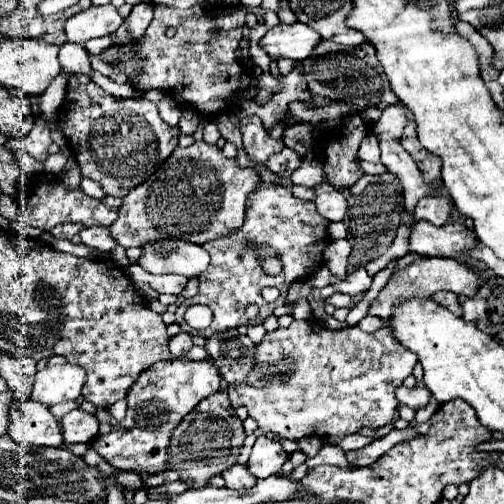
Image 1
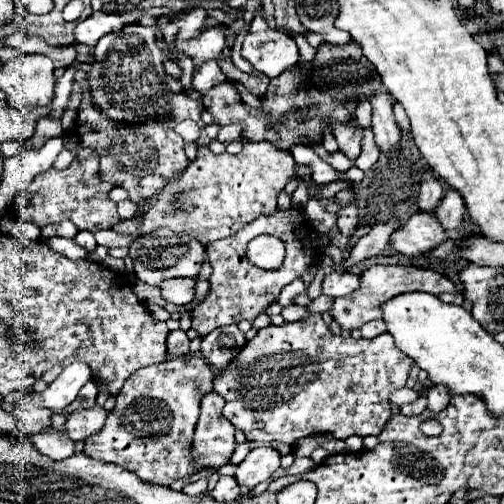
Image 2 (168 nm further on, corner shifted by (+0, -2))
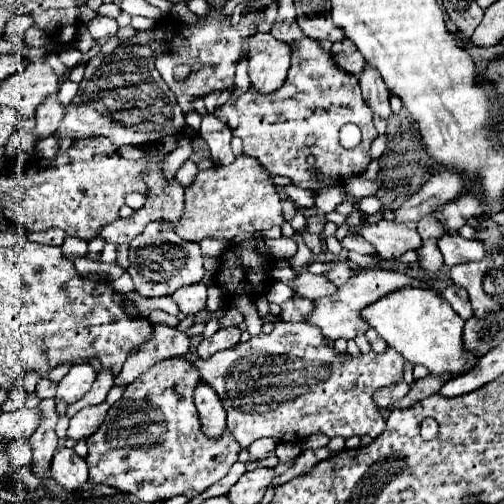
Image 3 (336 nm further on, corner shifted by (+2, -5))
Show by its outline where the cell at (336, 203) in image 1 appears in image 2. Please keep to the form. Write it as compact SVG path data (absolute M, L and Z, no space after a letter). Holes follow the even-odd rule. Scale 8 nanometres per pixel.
M349 205L345 209L339 211L339 217L337 217L337 229L341 231L341 235L345 237L353 237L355 231L357 231L357 225L359 225L359 209L357 205Z

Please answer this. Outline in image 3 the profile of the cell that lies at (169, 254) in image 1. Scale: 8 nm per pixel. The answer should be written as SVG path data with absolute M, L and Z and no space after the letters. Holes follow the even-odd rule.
M155 220L145 226L145 230L129 244L129 262L127 272L131 274L135 290L141 296L169 296L179 286L197 284L205 276L199 244L179 238L173 224L167 220Z

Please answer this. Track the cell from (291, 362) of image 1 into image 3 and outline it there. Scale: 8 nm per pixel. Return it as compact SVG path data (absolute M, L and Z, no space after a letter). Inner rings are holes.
M307 320L303 322L275 322L271 334L251 336L249 342L239 342L229 350L213 354L209 360L195 360L201 380L209 384L227 410L227 428L233 438L247 448L259 438L275 438L277 442L299 444L311 434L325 434L329 438L343 436L371 436L377 438L385 430L385 420L373 402L373 392L383 386L393 386L403 380L403 356L387 346L385 352L369 352L353 356L337 352L325 342L321 330Z

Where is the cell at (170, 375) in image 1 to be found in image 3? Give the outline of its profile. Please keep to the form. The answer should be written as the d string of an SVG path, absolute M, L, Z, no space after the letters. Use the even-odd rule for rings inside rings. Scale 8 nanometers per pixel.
M169 358L155 364L135 382L127 384L121 400L117 400L109 408L101 428L87 438L89 454L85 462L89 466L89 478L93 482L115 486L117 490L127 490L143 502L163 502L177 494L183 494L189 500L193 500L211 484L219 482L229 472L231 464L237 462L241 446L239 442L235 442L235 438L231 438L229 432L225 432L219 438L219 442L207 438L201 432L199 416L193 404L193 392L199 386L199 382L199 370L189 360Z

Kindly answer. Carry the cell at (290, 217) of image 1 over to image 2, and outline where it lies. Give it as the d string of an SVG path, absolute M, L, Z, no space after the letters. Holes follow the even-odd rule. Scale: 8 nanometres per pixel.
M293 207L289 211L279 209L269 217L257 217L253 223L249 223L249 227L241 229L237 235L229 239L219 239L207 245L207 257L213 265L213 273L209 277L211 289L209 289L207 299L201 305L193 307L193 329L199 335L209 335L209 331L217 327L239 323L243 319L253 321L259 313L263 313L271 303L277 301L285 285L289 285L291 281L295 281L307 271L307 267L313 263L317 255L317 249L311 245L313 237L309 235L309 231L307 233L295 231L295 225L303 223L301 217L297 221L291 221L295 213L297 209ZM255 235L273 235L285 243L285 261L279 269L273 269L273 271L259 269L245 257L247 245Z

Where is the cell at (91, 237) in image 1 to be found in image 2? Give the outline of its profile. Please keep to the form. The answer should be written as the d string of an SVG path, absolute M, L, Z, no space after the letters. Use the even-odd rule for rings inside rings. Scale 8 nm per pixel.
M79 231L79 233L75 235L75 241L77 241L83 249L87 249L89 253L97 247L97 243L95 243L95 235L93 235L91 231Z

